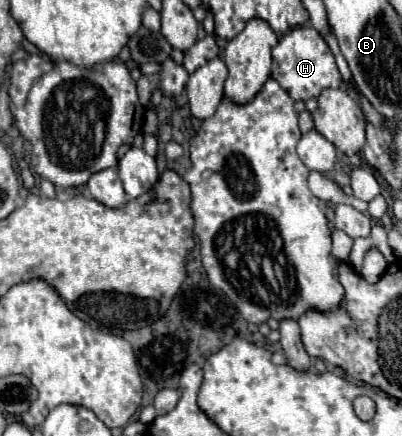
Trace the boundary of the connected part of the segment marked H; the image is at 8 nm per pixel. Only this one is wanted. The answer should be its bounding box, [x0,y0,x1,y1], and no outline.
[272,25,342,101]

